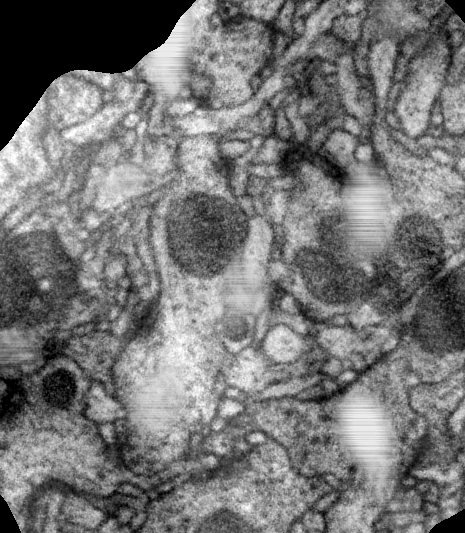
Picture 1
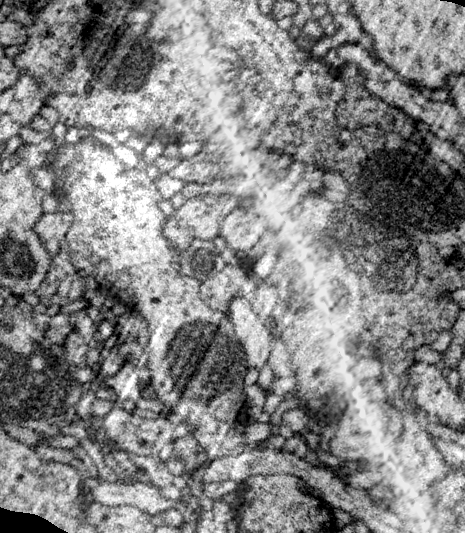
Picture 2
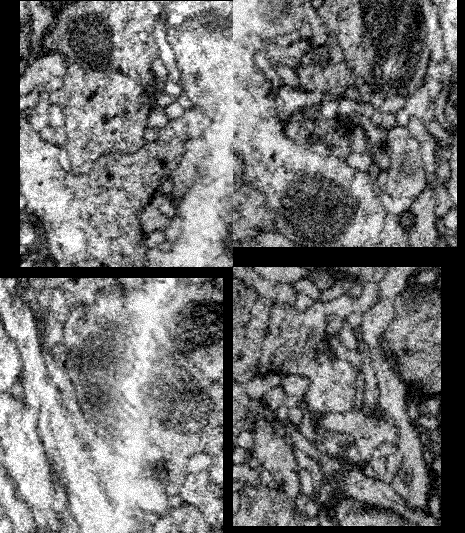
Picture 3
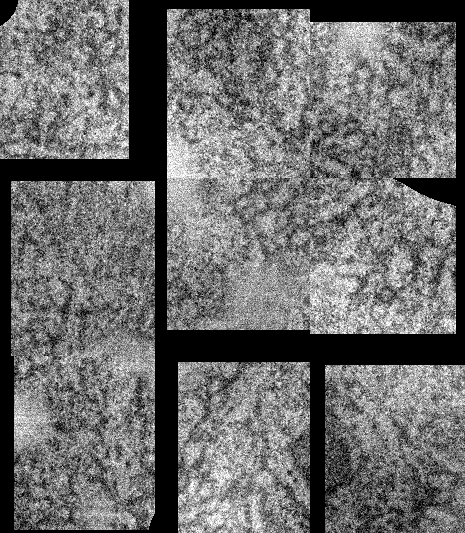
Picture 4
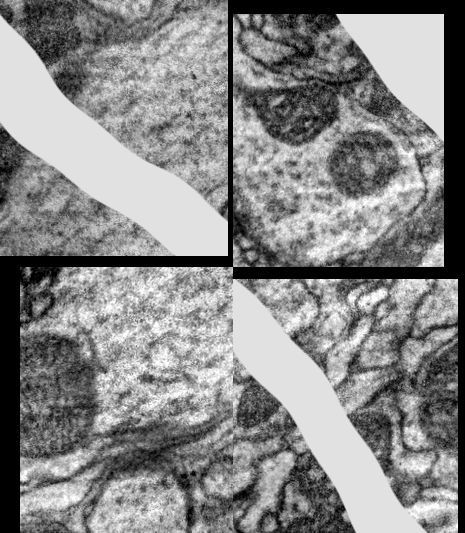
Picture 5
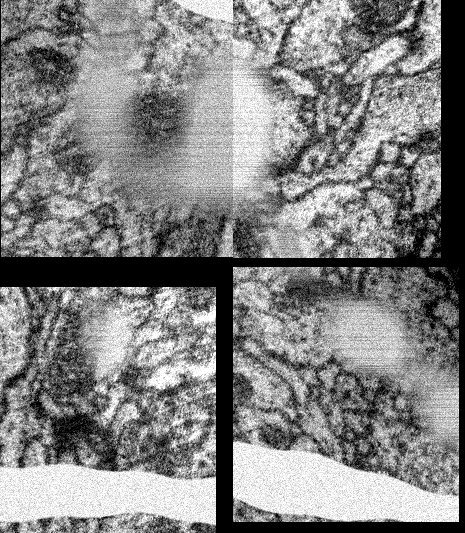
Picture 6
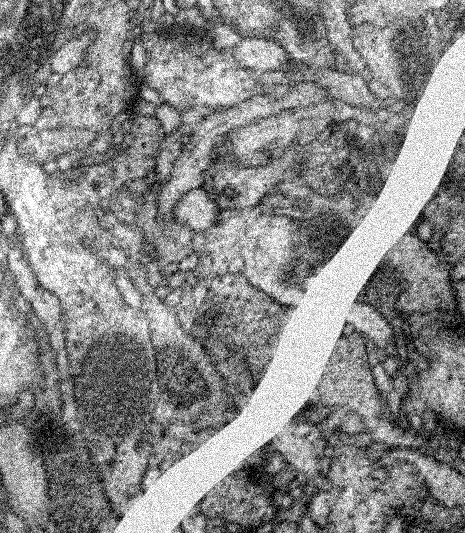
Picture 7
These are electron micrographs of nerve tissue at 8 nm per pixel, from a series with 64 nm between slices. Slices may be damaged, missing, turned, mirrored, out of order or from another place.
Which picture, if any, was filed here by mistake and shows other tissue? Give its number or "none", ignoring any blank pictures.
5

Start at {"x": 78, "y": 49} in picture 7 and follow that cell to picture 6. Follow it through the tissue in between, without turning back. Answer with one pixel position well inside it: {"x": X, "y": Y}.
{"x": 445, "y": 311}

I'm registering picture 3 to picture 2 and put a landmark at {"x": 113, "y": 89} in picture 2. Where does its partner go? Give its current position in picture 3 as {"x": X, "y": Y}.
{"x": 116, "y": 45}

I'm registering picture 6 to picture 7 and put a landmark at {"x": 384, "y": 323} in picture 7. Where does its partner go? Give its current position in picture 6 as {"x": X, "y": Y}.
{"x": 351, "y": 70}

